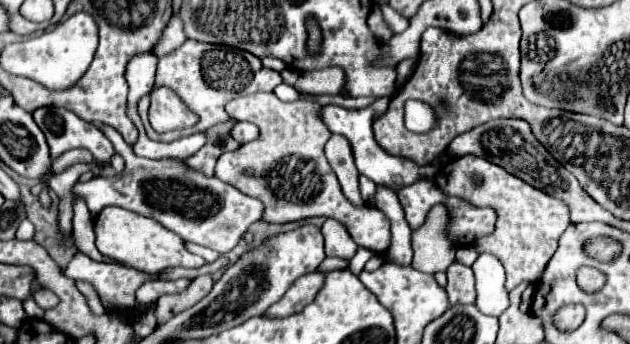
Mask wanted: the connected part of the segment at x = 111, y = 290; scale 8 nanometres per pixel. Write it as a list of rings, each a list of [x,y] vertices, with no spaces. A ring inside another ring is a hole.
[[[76,253],[74,259],[66,267],[66,277],[70,279],[82,279],[94,283],[98,289],[104,307],[126,307],[130,315],[138,311],[134,293],[142,285],[142,281],[152,279],[152,275],[138,273],[132,267],[122,267],[122,265],[108,265],[108,263],[98,263],[92,261],[84,253]]]

